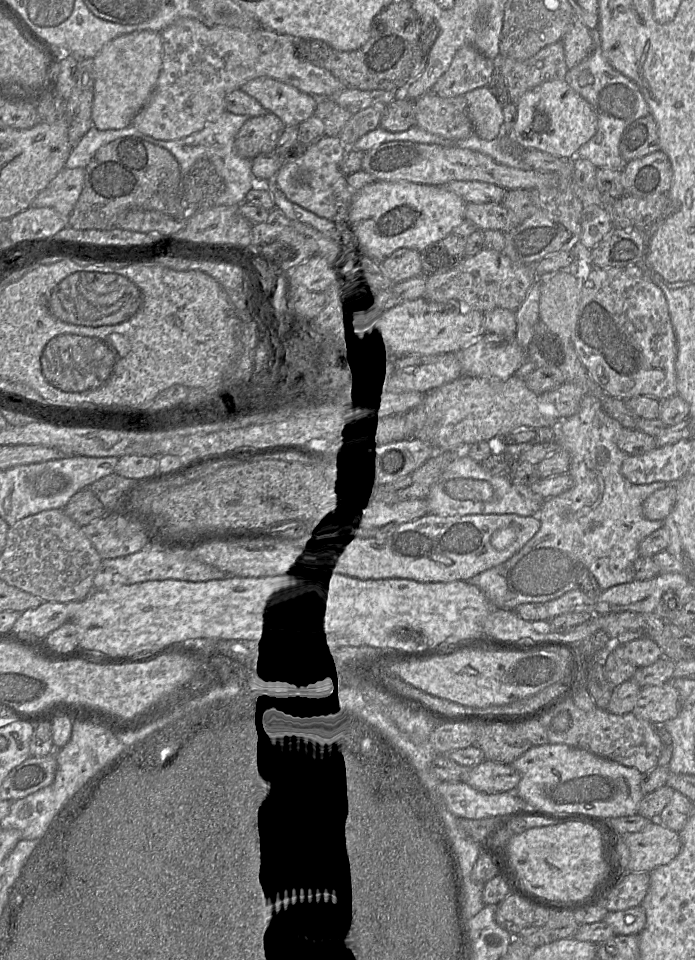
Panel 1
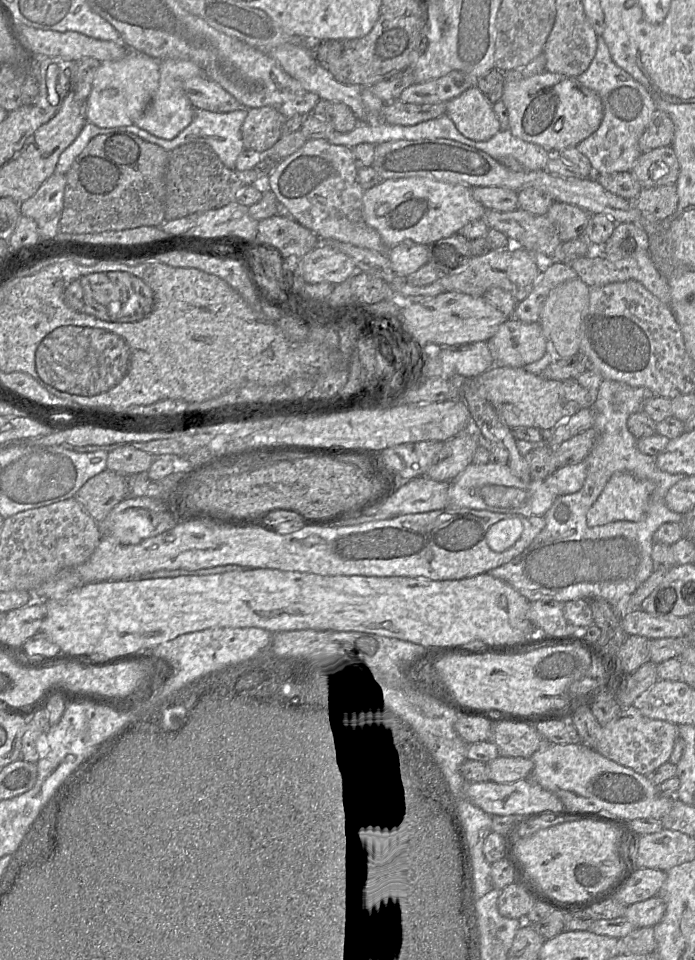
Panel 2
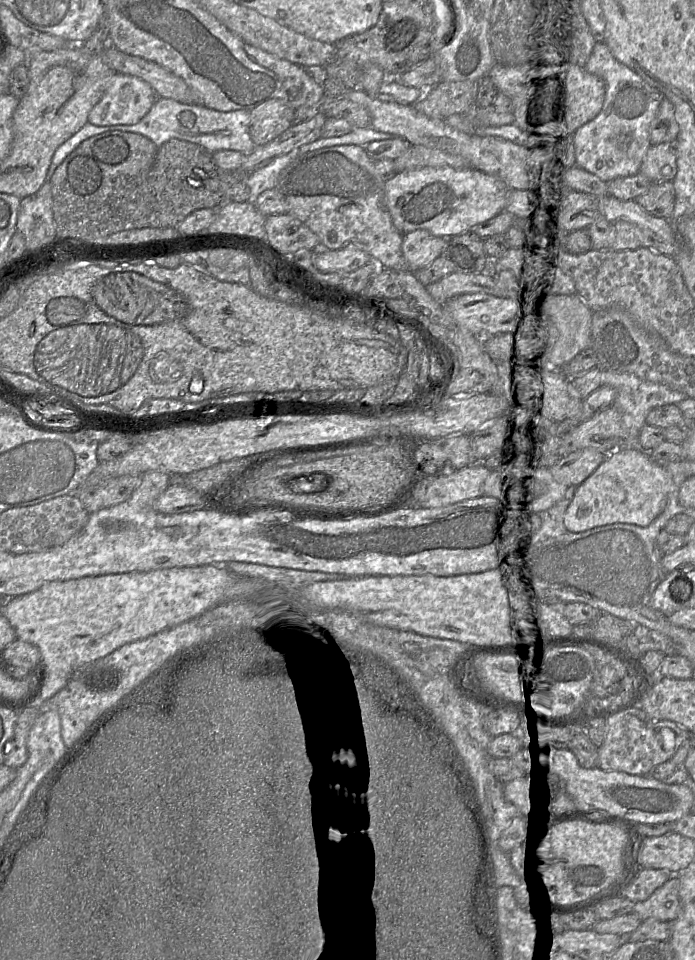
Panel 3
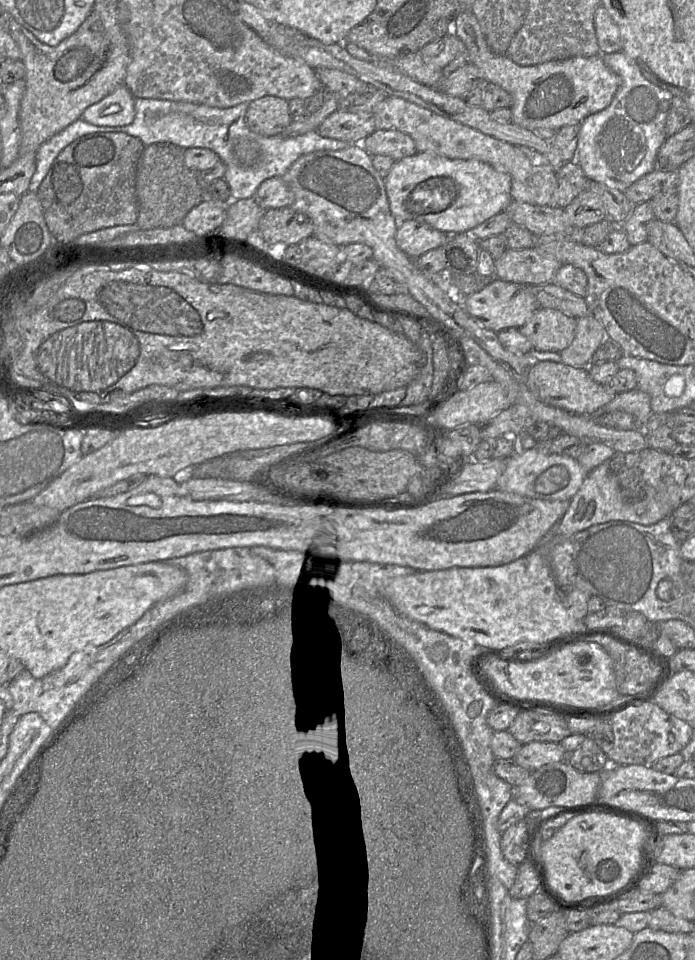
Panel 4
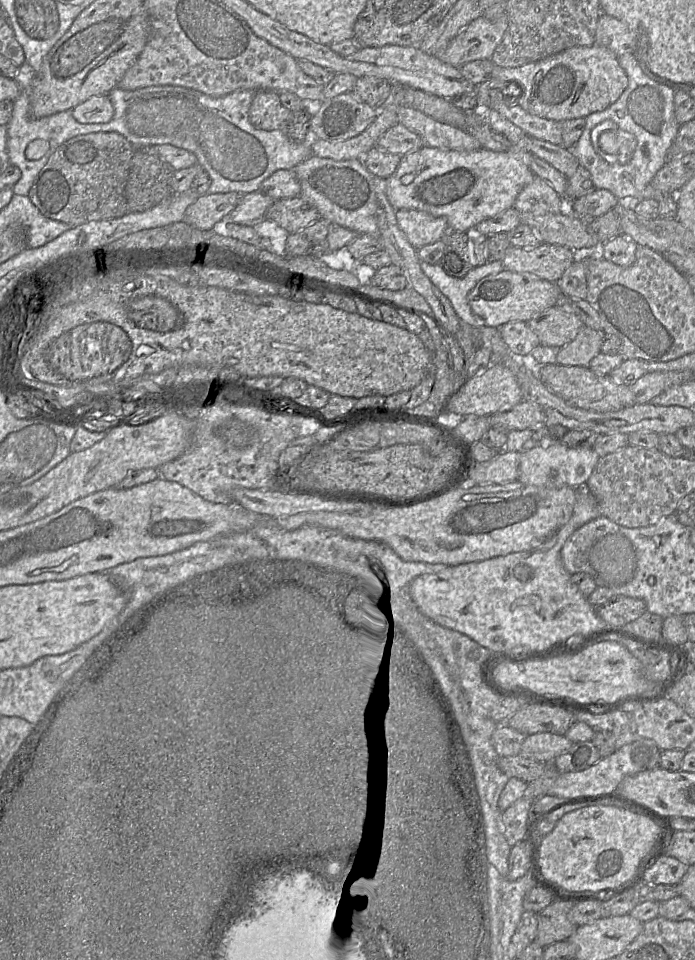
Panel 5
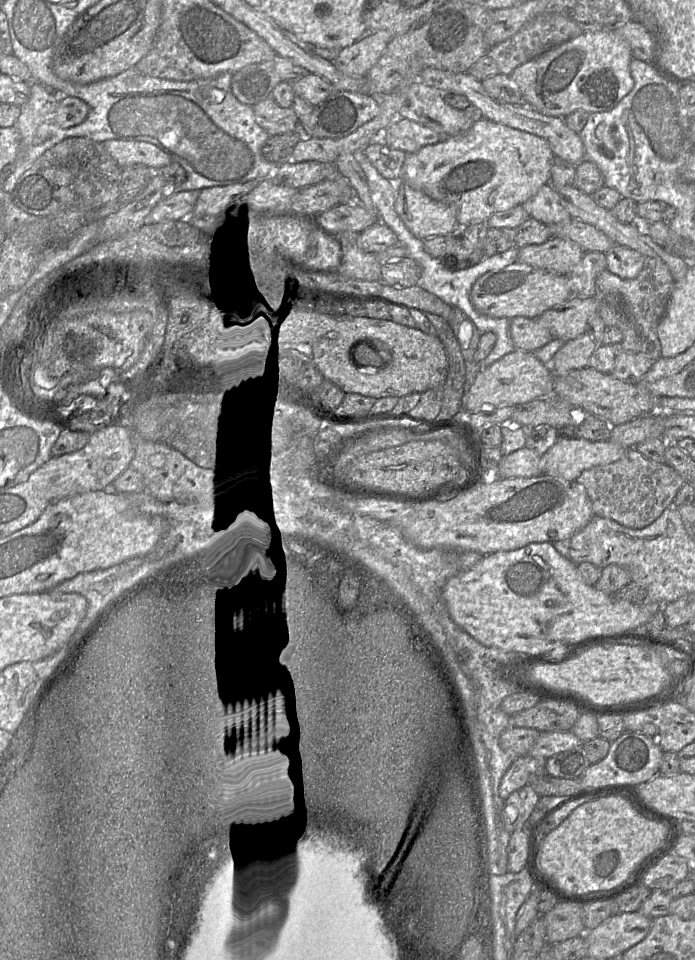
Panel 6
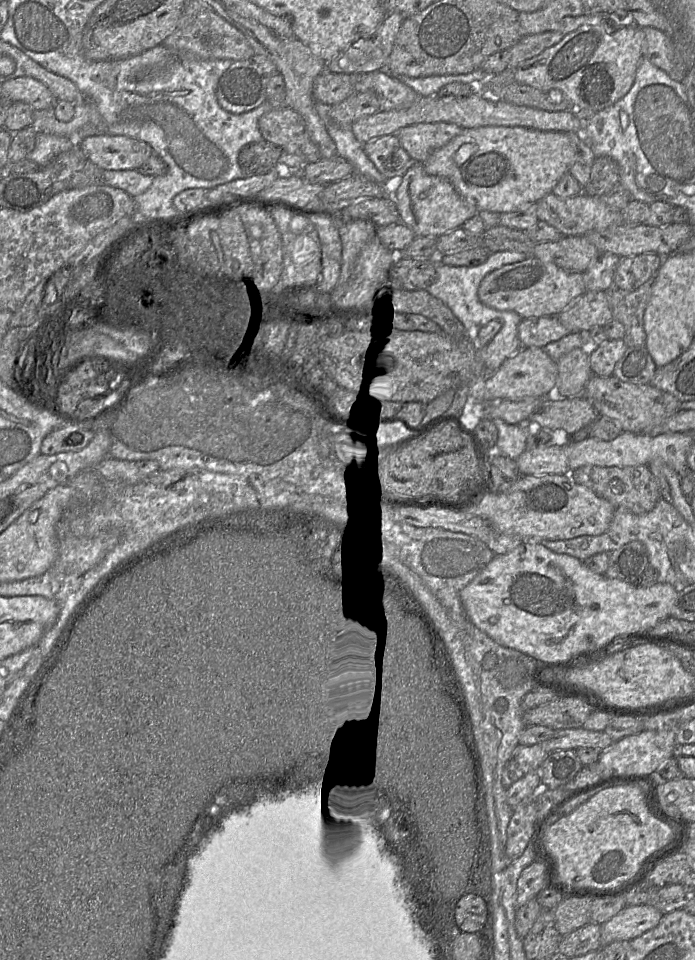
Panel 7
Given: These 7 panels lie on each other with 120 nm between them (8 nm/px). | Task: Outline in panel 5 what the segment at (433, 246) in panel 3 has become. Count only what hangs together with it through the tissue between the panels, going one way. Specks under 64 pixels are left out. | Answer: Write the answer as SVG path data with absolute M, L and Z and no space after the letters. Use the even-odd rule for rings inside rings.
M396 209L396 219L410 244L418 249L444 239L449 231L447 220L415 209Z

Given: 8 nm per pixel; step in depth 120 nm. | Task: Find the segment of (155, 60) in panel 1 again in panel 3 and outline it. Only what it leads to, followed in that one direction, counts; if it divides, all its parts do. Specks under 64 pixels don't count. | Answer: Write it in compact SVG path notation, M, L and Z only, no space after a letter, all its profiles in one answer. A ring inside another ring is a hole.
M115 73L101 100L91 109L88 122L96 126L136 124L156 98L153 88L144 80Z

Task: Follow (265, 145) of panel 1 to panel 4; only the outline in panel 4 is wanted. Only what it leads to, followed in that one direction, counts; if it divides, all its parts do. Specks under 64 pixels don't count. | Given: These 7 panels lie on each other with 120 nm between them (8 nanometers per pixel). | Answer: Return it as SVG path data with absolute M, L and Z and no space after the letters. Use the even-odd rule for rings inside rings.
M263 96L248 102L245 122L248 128L262 136L281 134L292 122L288 100Z

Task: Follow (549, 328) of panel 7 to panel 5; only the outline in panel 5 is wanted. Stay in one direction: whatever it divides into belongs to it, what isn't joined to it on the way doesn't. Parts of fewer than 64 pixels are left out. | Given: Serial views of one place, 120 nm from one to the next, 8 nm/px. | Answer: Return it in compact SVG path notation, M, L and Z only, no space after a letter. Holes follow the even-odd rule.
M525 321L505 323L499 327L499 331L509 352L517 357L529 359L531 352L541 345L538 336Z

